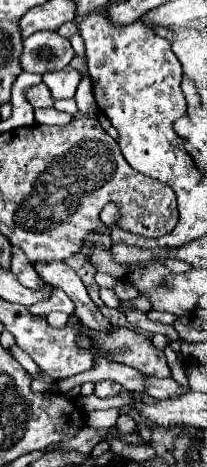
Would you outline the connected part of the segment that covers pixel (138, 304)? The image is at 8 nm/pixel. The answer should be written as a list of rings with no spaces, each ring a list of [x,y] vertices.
[[[138,293],[138,297],[136,299],[130,299],[130,301],[124,301],[124,299],[120,299],[120,307],[118,307],[118,311],[122,311],[122,313],[126,313],[128,309],[132,309],[132,311],[150,311],[152,309],[152,303],[150,303],[150,299],[146,297],[146,295],[142,295],[142,293]]]

